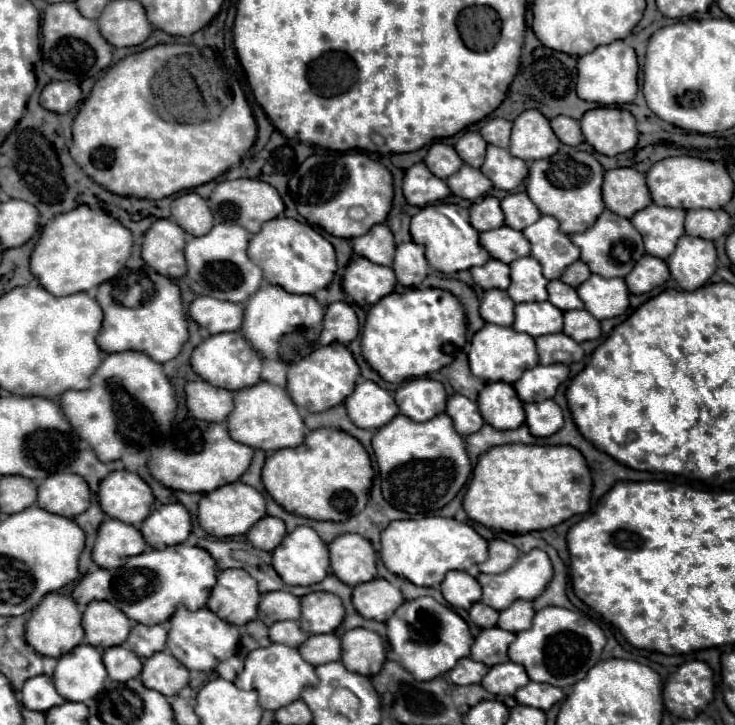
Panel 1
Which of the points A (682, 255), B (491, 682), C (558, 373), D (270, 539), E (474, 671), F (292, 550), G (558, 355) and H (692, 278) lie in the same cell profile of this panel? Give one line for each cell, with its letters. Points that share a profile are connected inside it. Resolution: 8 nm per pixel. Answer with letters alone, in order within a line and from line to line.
A H
B
C
D
E
F
G

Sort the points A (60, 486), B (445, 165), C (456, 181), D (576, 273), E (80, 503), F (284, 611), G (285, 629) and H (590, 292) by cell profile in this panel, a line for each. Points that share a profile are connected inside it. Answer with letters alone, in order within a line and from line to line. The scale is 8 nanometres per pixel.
A E
B
C
D
F
G
H

